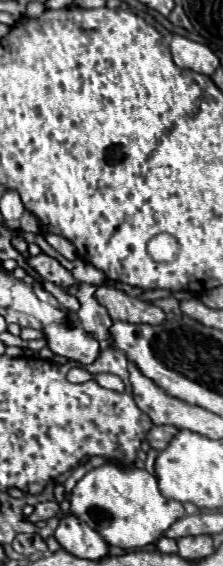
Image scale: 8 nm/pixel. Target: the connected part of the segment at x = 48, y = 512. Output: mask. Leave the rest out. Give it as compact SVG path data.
M56 501L40 502L36 504L36 508L34 508L32 516L28 516L28 520L30 520L30 522L48 520L48 518L61 515L60 512L60 506Z

